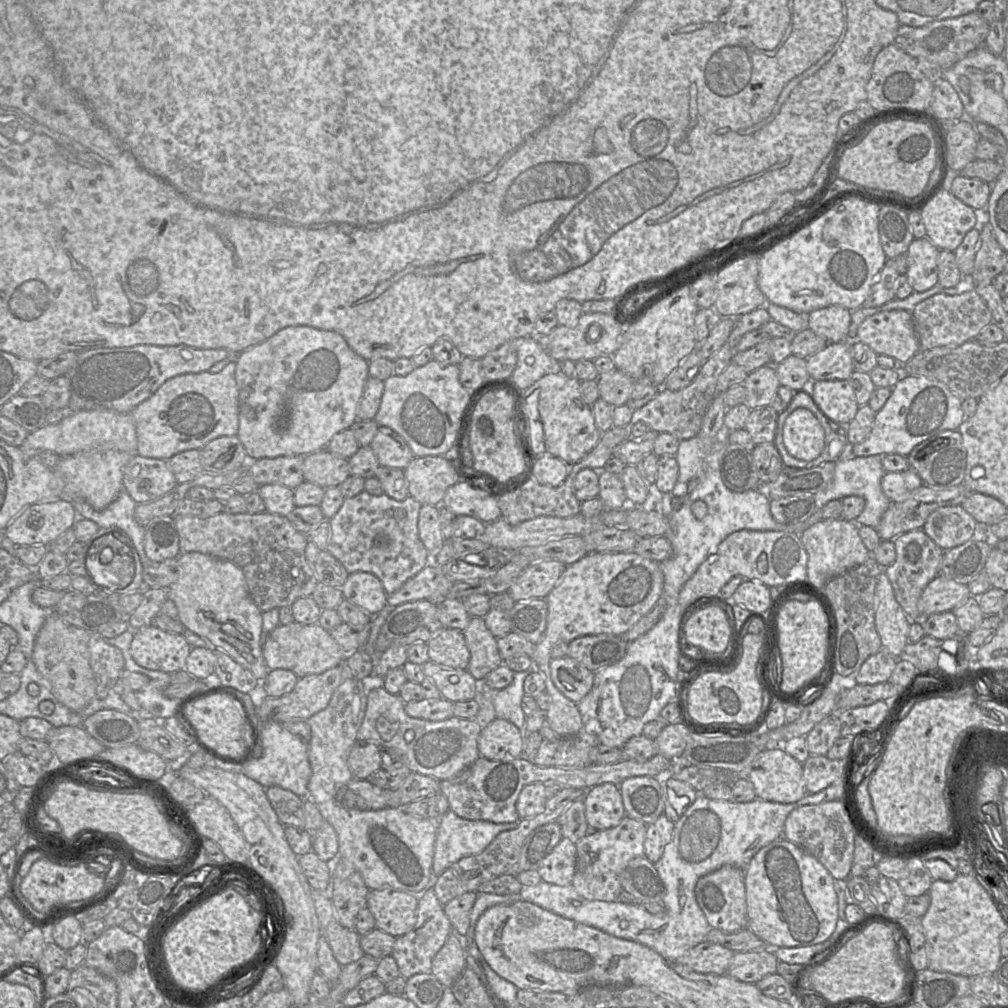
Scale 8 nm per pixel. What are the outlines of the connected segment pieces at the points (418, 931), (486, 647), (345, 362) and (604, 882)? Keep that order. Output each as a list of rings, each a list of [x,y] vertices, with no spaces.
[[[428,888],[418,896],[416,923],[413,929],[396,938],[391,952],[400,975],[407,979],[415,974],[431,973],[432,960],[451,932],[454,931],[443,910],[443,905],[438,901],[433,888]]]
[[[471,617],[463,635],[470,652],[467,670],[481,683],[492,670],[504,663],[497,638],[486,627],[483,617]]]
[[[305,325],[288,326],[273,336],[236,356],[236,382],[239,400],[239,429],[237,437],[241,441],[248,458],[276,458],[279,456],[306,456],[327,447],[331,438],[348,429],[357,420],[357,410],[363,394],[364,384],[369,377],[368,361],[351,349],[342,335],[329,330],[321,330]]]
[[[625,816],[616,827],[596,831],[578,840],[575,843],[576,869],[571,883],[576,892],[587,900],[618,900],[623,892],[620,874],[632,859],[644,856],[646,827],[642,821]]]

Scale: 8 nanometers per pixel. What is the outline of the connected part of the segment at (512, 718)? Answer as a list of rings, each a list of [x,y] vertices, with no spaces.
[[[529,671],[514,672],[513,680],[506,688],[493,692],[493,706],[496,718],[513,723],[523,729],[526,716],[521,708],[524,680]]]

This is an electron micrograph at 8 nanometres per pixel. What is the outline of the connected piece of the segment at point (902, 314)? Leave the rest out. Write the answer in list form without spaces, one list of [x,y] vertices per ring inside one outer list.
[[[901,309],[867,317],[858,327],[856,341],[868,345],[877,355],[886,355],[902,363],[919,352],[912,314]]]

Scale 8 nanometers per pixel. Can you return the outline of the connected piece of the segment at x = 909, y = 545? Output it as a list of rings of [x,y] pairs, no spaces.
[[[916,529],[897,536],[894,540],[896,559],[894,563],[883,569],[892,585],[895,598],[911,621],[921,620],[917,603],[926,586],[939,574],[944,550],[941,549],[923,529]]]

